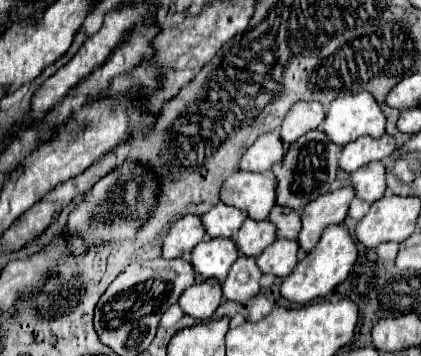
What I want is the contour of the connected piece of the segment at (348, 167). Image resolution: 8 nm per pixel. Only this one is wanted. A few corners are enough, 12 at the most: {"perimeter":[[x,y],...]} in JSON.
{"perimeter":[[360,137],[340,151],[340,169],[352,173],[386,159],[394,137]]}

